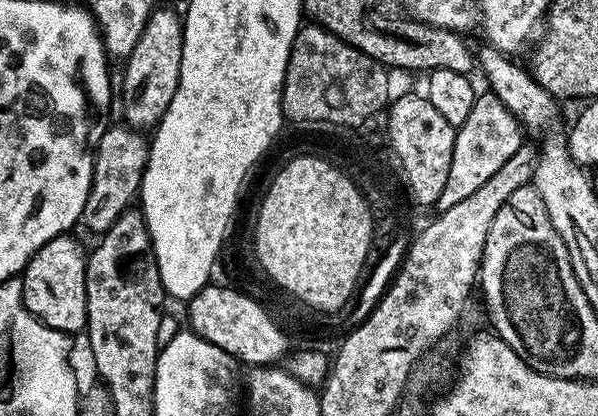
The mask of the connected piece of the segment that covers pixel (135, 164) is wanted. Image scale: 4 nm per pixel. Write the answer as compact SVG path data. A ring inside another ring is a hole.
M127 124L109 125L100 136L92 163L92 183L84 205L83 225L88 225L103 236L115 224L125 210L133 205L137 197L140 181L144 175L144 166L148 163L149 139L139 130L133 130Z

